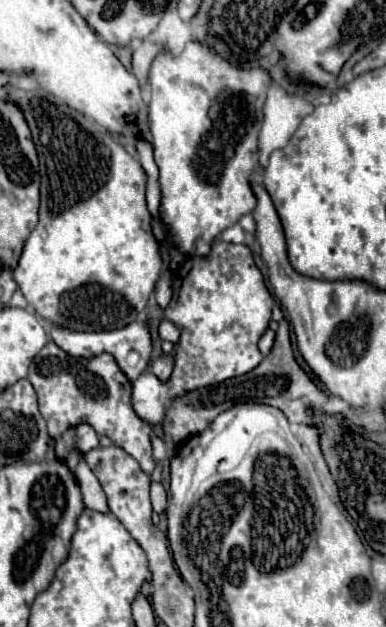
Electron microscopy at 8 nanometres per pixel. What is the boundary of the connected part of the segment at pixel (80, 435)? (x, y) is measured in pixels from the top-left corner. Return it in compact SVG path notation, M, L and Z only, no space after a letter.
M80 422L80 424L76 424L74 430L76 430L78 450L80 450L82 454L86 454L86 452L92 450L92 448L98 448L98 444L100 444L98 434L96 434L96 430L94 430L88 422Z

